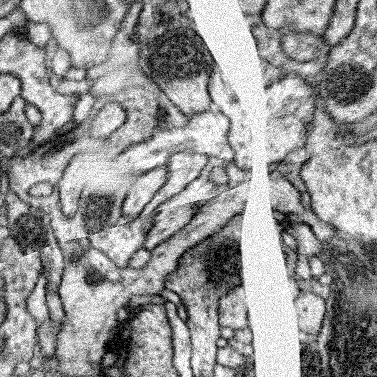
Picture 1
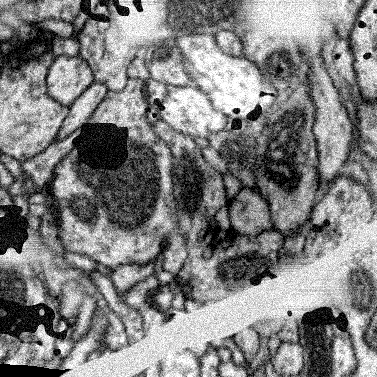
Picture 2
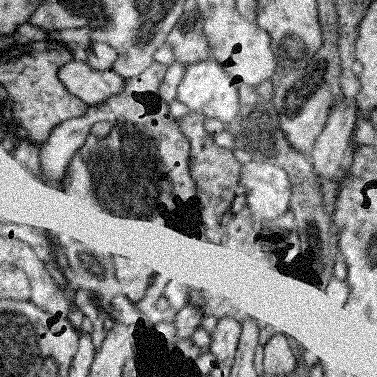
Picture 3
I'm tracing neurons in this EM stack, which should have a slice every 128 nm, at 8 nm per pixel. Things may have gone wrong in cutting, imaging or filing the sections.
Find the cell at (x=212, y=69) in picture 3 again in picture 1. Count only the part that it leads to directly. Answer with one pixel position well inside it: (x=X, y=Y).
(x=207, y=135)

